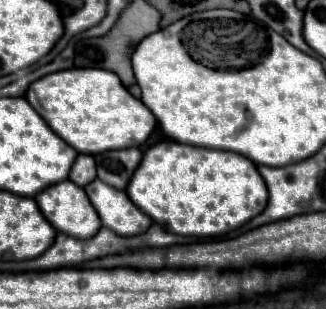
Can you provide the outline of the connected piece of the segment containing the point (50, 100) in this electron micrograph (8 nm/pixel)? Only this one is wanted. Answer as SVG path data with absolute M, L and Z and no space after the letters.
M72 67L44 75L26 89L26 99L54 133L78 153L96 155L110 149L140 147L156 127L150 109L130 95L116 73L106 69Z

